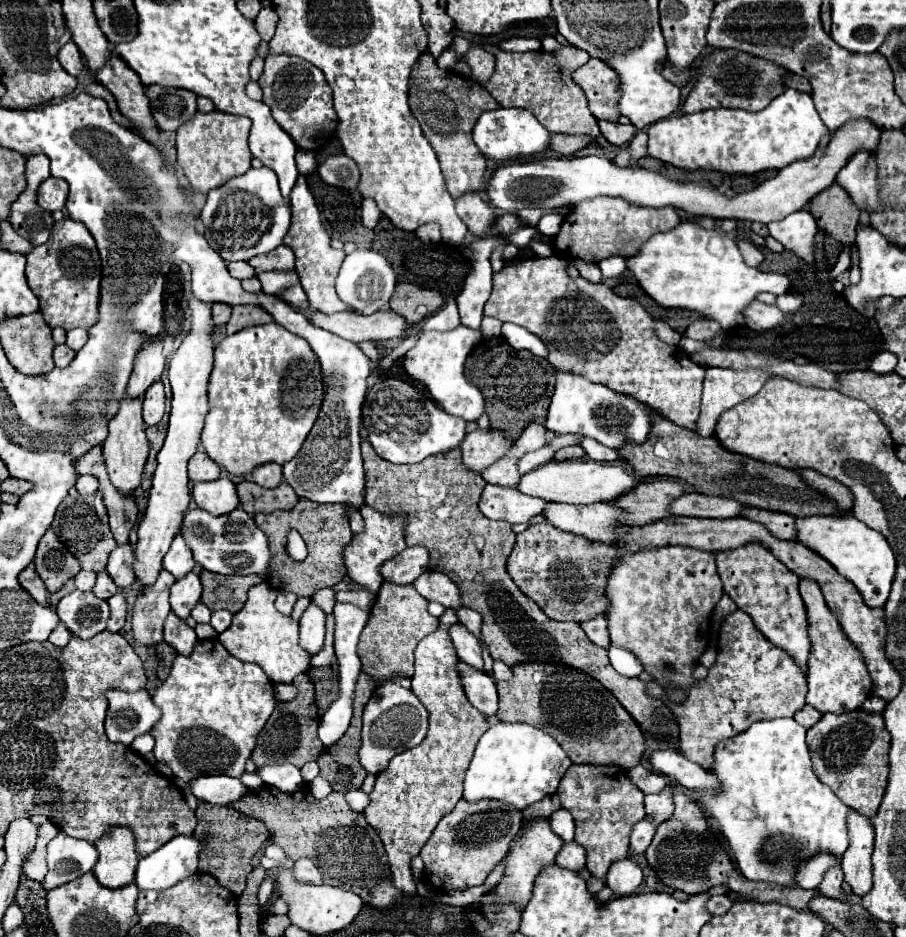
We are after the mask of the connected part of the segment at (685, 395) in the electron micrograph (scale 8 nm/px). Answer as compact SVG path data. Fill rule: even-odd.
M526 256L524 260L508 262L502 270L494 272L494 290L484 306L484 316L498 318L500 322L514 322L536 334L546 344L548 362L554 368L580 374L590 382L598 382L610 390L632 396L670 422L696 432L706 370L696 366L680 346L660 342L654 334L654 318L636 300L616 296L606 284L590 284L580 276L572 278L566 270L568 264L560 256Z

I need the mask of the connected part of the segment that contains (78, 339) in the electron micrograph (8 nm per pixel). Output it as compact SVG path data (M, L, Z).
M74 328L68 332L68 338L66 338L66 344L72 348L72 350L82 350L82 346L86 344L86 338L88 338L88 332L82 330L82 328Z

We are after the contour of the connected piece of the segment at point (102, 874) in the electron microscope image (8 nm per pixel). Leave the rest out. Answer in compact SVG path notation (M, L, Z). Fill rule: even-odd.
M110 826L108 834L100 836L94 846L100 854L94 866L98 882L108 888L122 888L134 880L140 856L136 852L134 834L128 832L128 828Z

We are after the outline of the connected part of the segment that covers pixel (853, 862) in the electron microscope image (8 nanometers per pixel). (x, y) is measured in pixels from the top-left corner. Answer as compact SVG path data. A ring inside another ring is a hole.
M850 810L848 816L850 846L842 856L844 880L852 886L852 892L864 896L872 888L872 850L874 850L874 828L868 818Z

